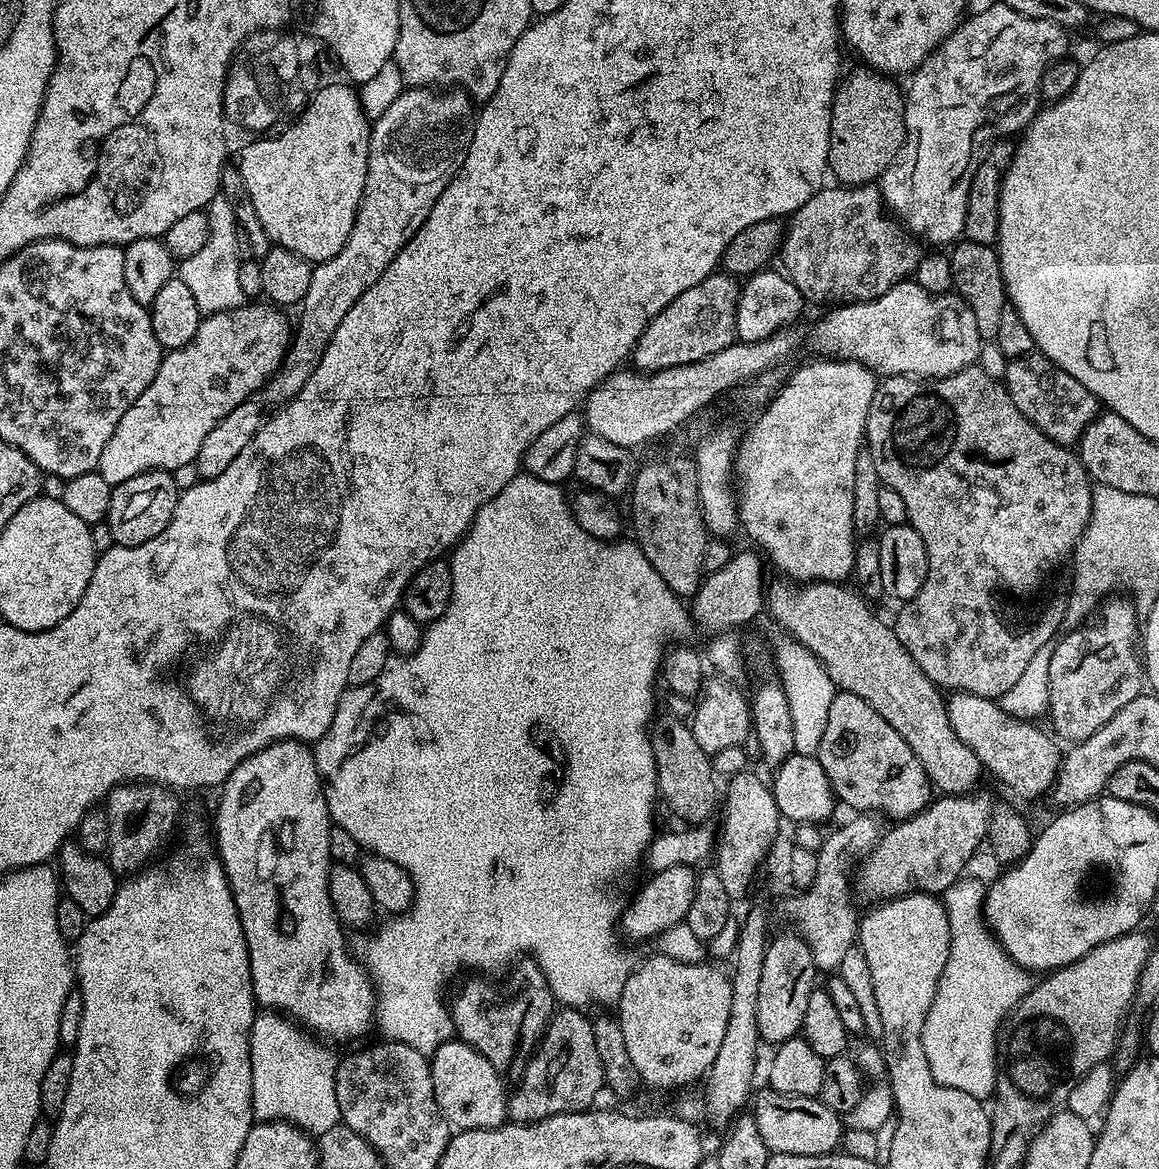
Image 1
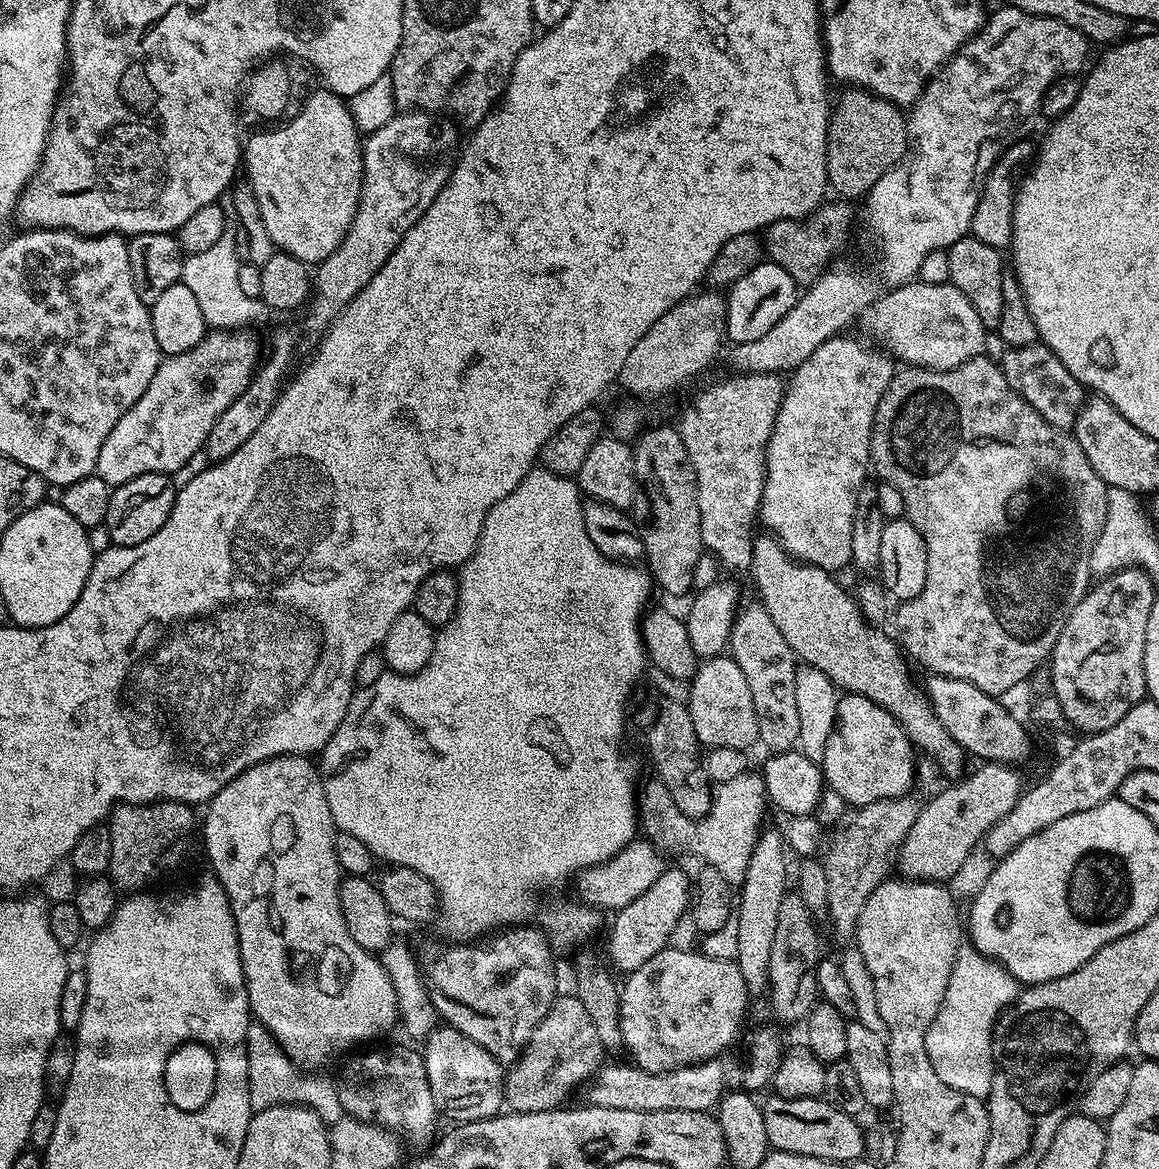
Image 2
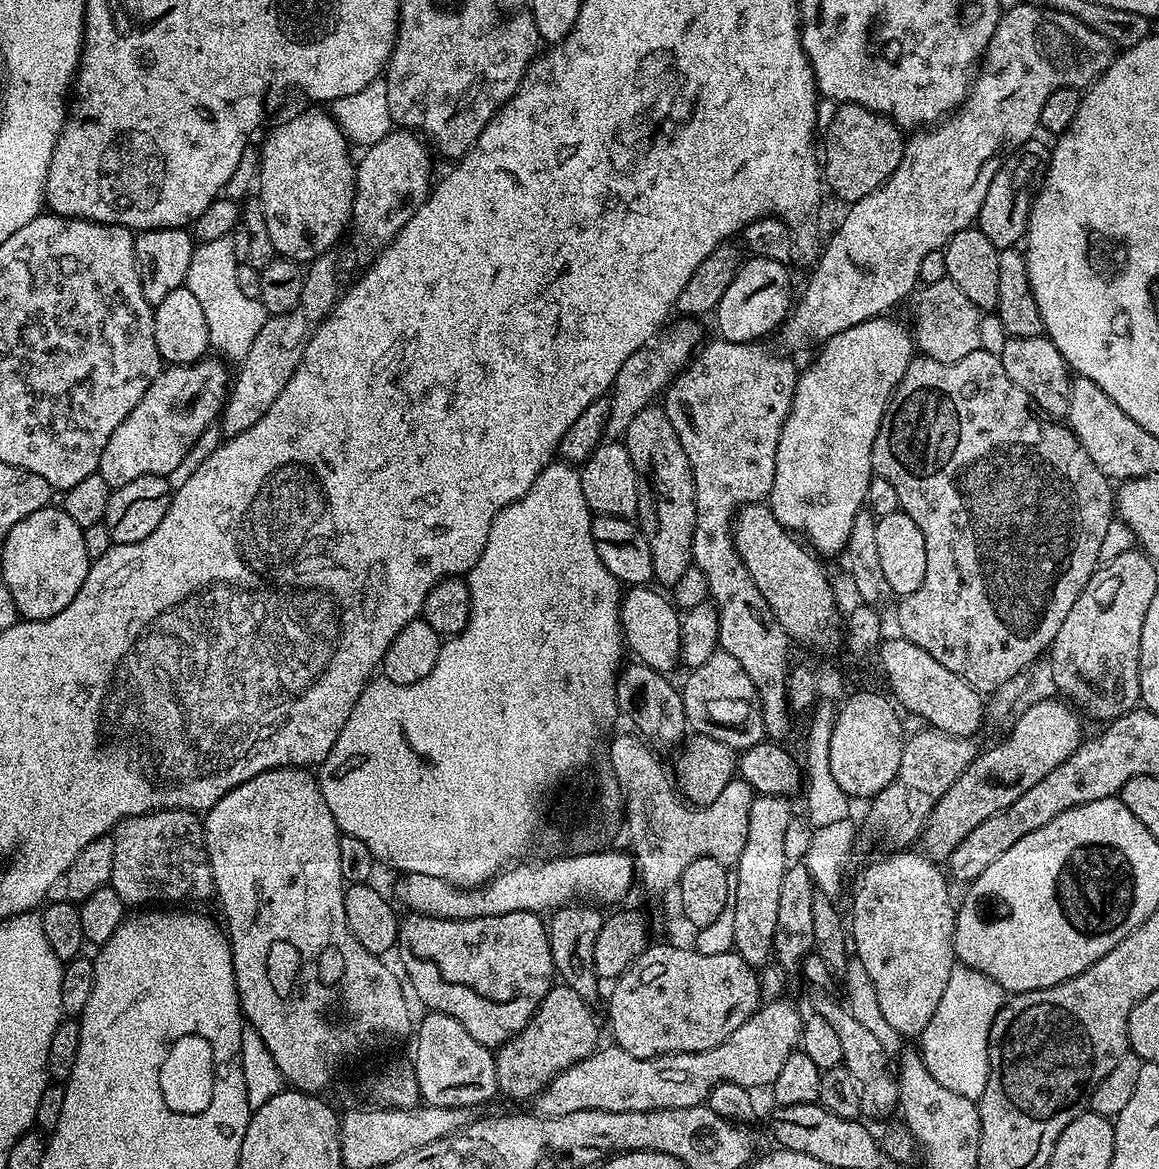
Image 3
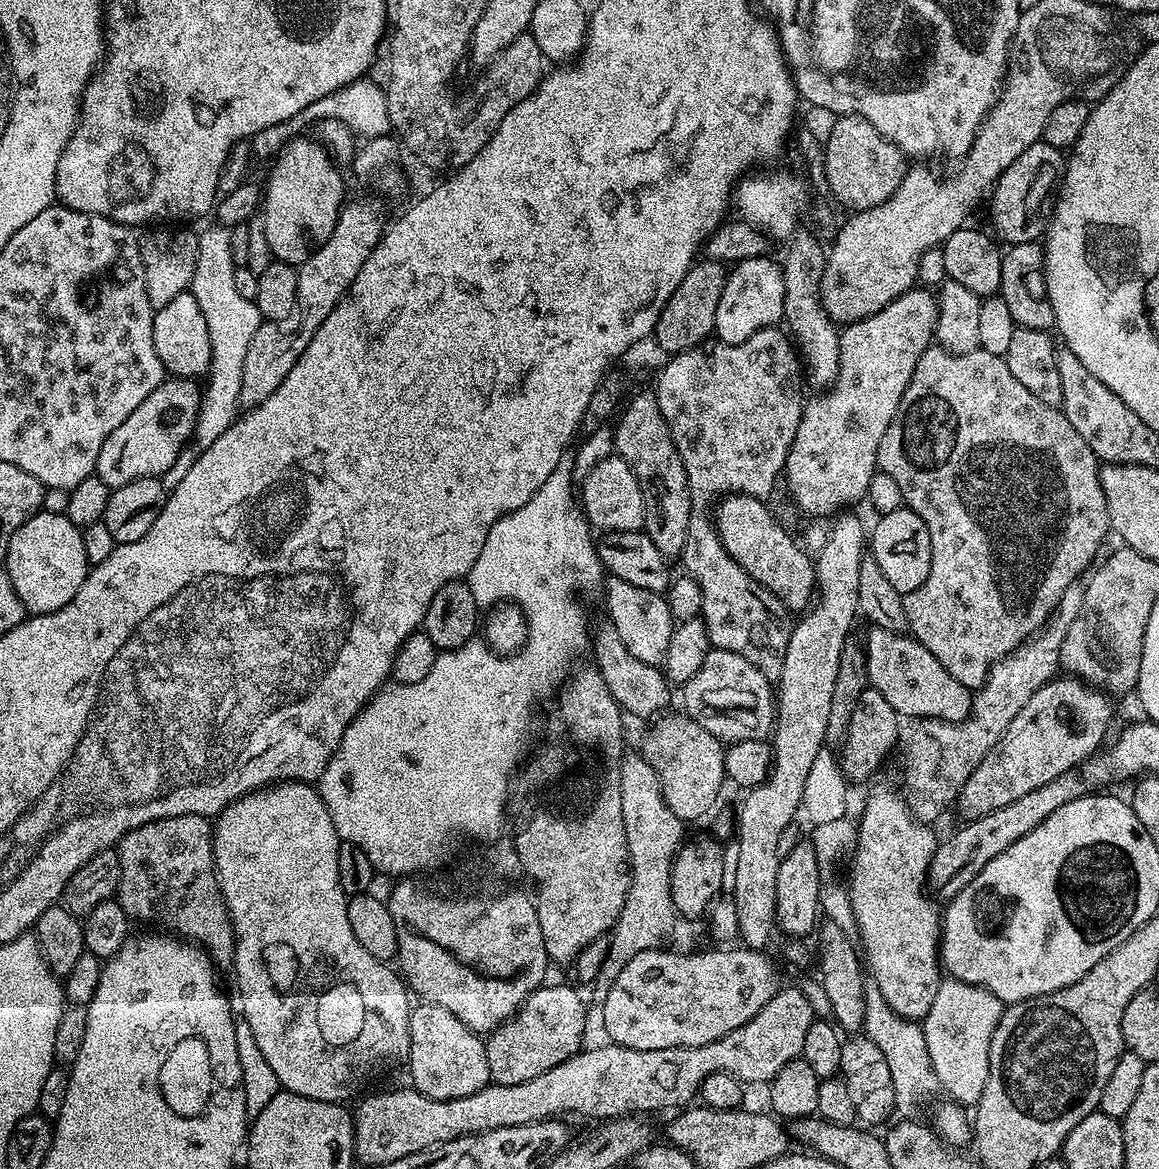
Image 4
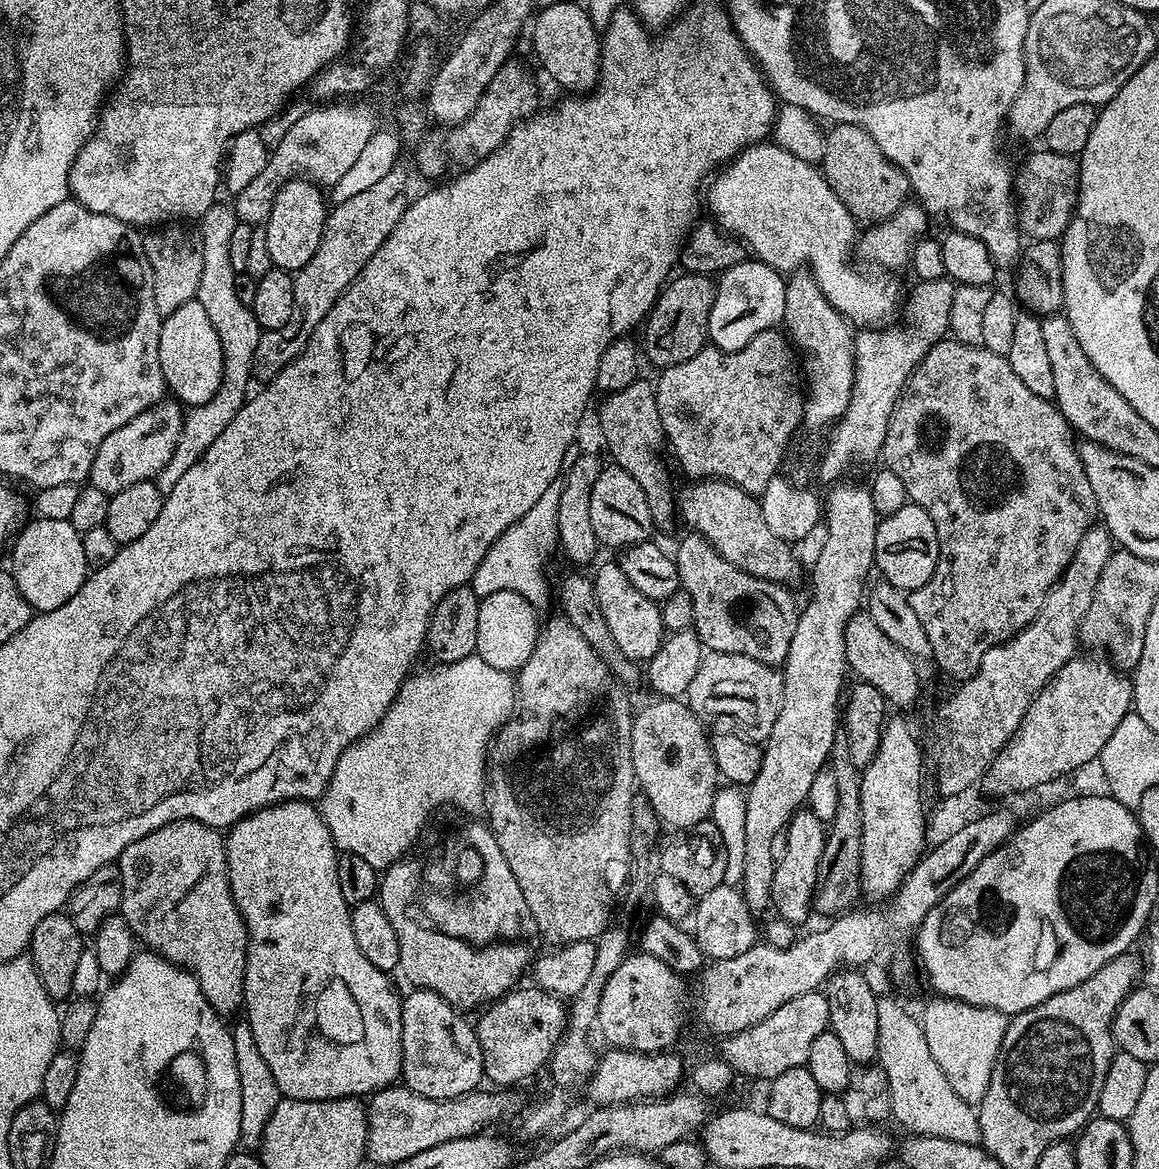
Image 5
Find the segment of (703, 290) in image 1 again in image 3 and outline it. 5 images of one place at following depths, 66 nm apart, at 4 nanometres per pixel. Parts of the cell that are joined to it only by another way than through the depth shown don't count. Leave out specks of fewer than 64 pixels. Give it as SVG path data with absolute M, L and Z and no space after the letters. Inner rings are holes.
M680 318L676 324L671 324L657 337L653 348L640 348L622 364L615 382L612 384L609 400L610 414L604 425L603 437L610 442L623 439L630 423L644 408L649 407L656 396L671 384L673 378L688 364L697 348L701 345L702 328L697 319Z

